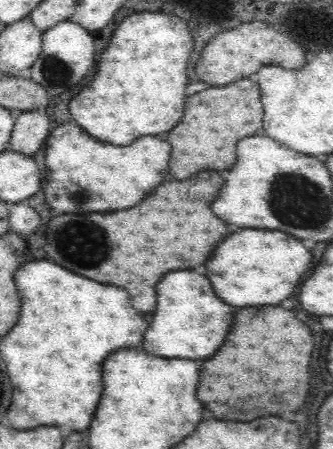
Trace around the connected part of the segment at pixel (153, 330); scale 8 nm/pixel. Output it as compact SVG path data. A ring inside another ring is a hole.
M177 270L167 274L157 288L157 310L141 341L141 348L161 358L209 360L223 346L231 326L233 308L215 294L209 278L191 270Z

